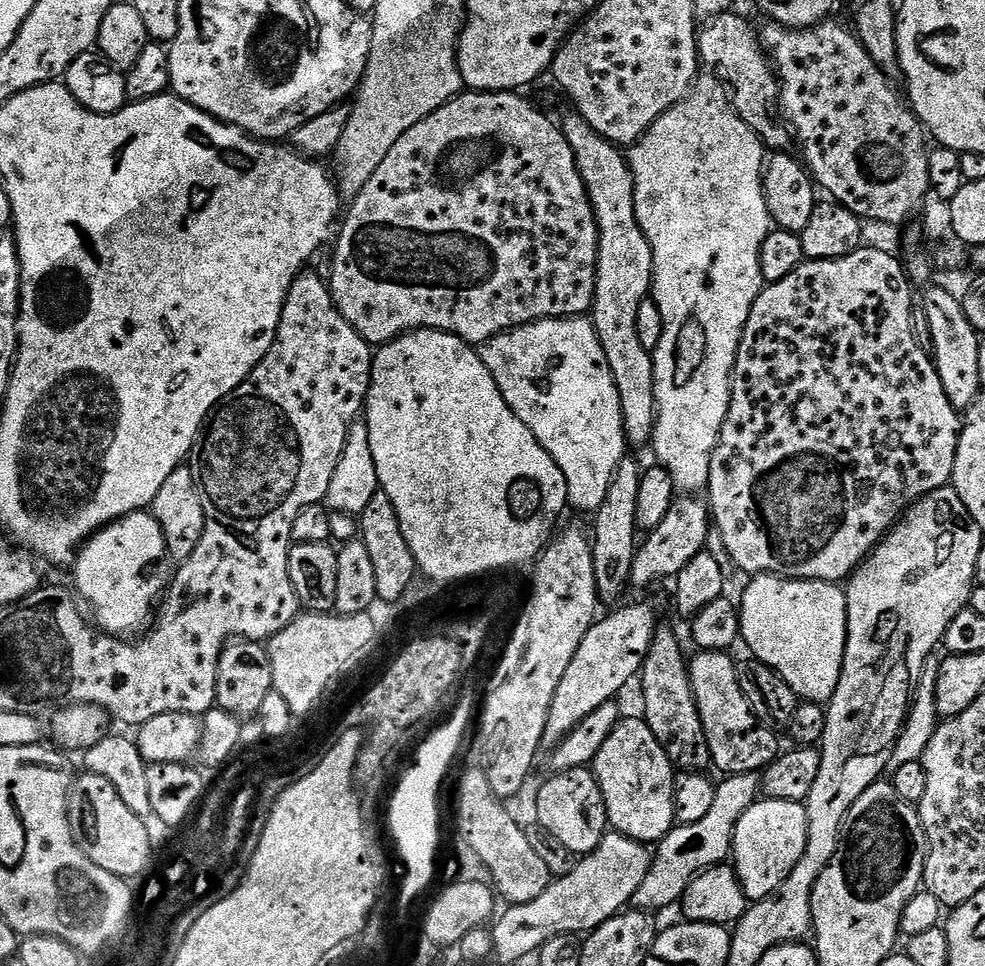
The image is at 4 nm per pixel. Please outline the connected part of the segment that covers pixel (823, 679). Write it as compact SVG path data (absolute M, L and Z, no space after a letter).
M756 574L744 588L744 597L739 597L738 607L740 609L740 635L743 643L748 643L748 648L755 659L761 660L766 666L770 666L789 686L796 691L801 701L814 704L824 704L832 699L834 690L838 686L838 678L842 674L844 665L844 651L846 650L846 638L848 637L848 594L839 583L831 584L821 580L789 580L779 576L767 574Z

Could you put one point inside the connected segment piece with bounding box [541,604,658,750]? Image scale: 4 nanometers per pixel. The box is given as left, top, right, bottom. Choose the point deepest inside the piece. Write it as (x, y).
(613, 652)

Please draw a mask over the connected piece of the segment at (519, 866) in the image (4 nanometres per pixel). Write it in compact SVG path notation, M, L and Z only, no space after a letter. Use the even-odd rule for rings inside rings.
M479 767L470 769L461 778L456 796L456 828L464 839L464 848L481 861L497 897L508 906L534 902L534 898L539 898L554 878L550 870L546 870L546 862L542 862L534 846L530 846L527 831L508 817L505 801L491 789L486 772Z

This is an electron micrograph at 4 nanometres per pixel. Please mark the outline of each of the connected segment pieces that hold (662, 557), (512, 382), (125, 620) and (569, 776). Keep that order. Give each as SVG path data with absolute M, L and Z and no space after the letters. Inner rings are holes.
M692 494L673 499L666 518L662 518L656 529L643 537L636 549L636 557L632 560L631 587L648 588L655 580L664 580L667 576L668 579L674 578L690 558L709 547L708 528L710 532L710 508L703 499Z
M563 316L560 320L535 320L490 338L479 345L478 351L510 410L514 410L514 414L526 422L530 434L538 438L550 458L554 458L558 470L562 470L568 487L569 505L580 512L594 514L606 499L606 490L610 490L618 462L626 459L626 441L618 386L614 386L610 362L606 362L602 342L598 342L591 319Z
M131 512L84 541L74 561L79 599L92 607L91 615L94 620L96 615L95 623L103 631L121 638L135 637L153 623L154 605L169 587L170 568L168 572L164 565L168 559L166 538L153 513Z
M591 767L571 768L556 772L536 792L536 820L541 828L550 830L569 854L583 858L602 842L609 831L606 802Z

